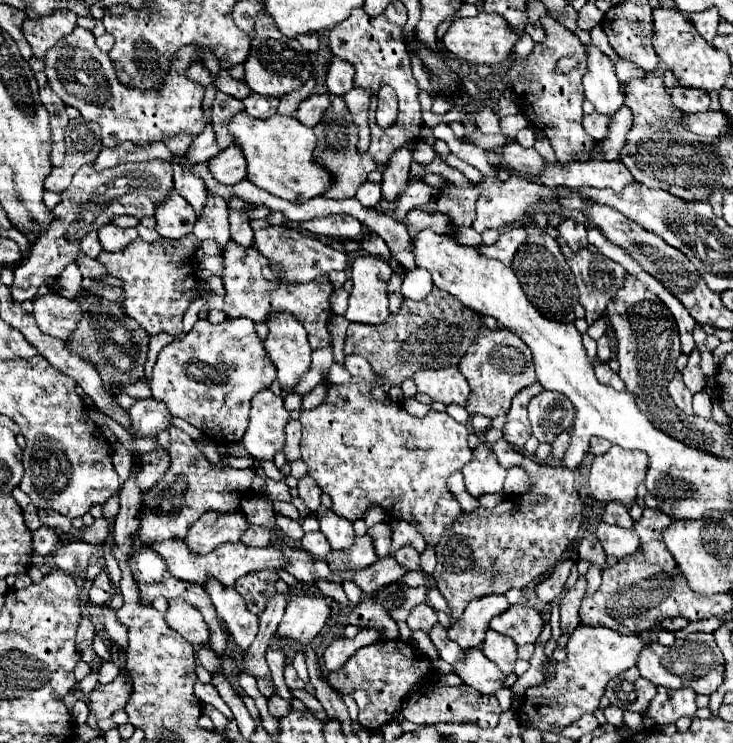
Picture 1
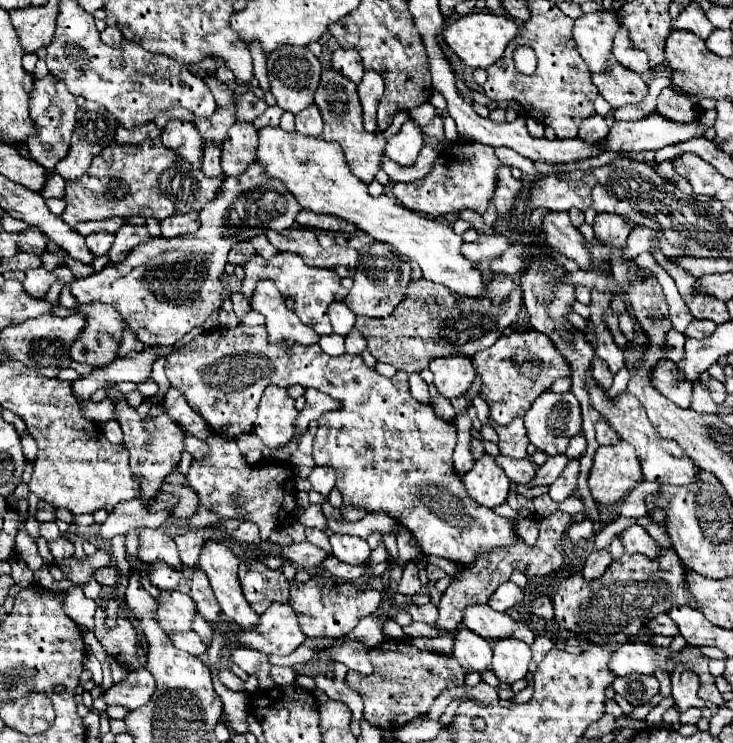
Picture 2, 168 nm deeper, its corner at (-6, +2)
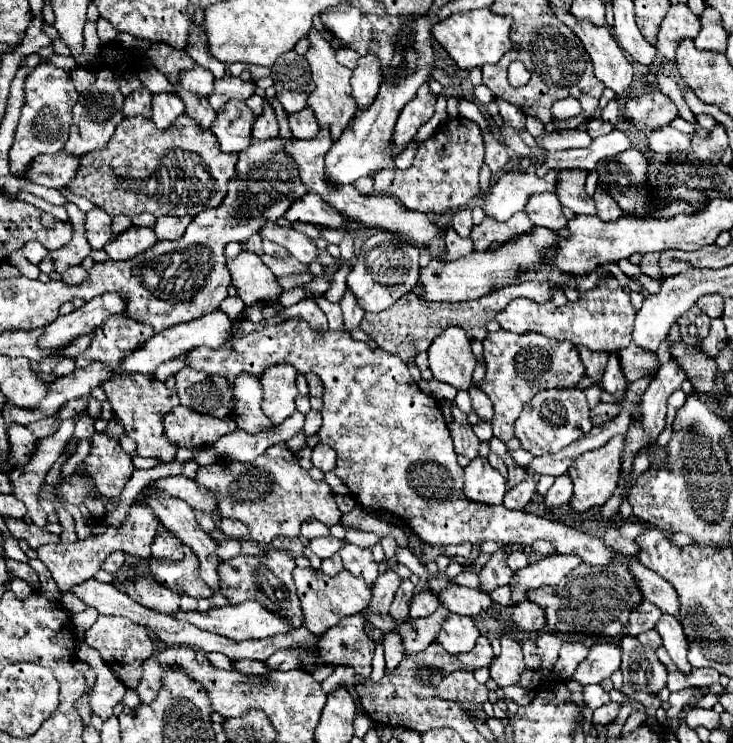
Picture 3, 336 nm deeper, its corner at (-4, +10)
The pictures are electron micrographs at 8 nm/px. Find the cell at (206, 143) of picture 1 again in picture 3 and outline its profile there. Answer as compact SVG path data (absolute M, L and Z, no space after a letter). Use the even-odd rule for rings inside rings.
M227 74L221 80L215 80L215 90L213 90L213 94L207 100L209 100L211 108L215 112L219 112L219 110L223 110L223 106L229 100L247 100L253 92L255 92L253 80L251 82L243 82L241 78L235 78L235 76Z

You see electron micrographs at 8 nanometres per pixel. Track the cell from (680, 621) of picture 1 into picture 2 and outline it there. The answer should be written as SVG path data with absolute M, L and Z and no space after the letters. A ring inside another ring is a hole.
M661 614L661 616L655 616L653 620L649 620L645 624L649 628L651 634L661 634L661 636L677 636L677 626L673 624L673 620L669 620L667 614Z

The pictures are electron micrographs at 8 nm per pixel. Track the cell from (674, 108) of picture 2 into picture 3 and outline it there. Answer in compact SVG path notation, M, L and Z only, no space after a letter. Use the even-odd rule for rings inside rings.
M647 92L637 98L631 98L623 106L623 118L635 122L635 126L649 126L649 128L661 128L669 126L669 122L679 114L673 100L665 94Z

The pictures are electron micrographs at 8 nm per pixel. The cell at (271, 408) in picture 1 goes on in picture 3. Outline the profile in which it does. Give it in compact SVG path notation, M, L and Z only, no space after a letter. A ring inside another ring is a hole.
M289 364L271 366L261 376L261 388L263 388L261 410L275 426L279 426L287 416L295 412L295 398L297 398L295 378L297 372Z

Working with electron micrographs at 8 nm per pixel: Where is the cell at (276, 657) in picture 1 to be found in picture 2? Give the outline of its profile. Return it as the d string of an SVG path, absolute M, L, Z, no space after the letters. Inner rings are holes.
M271 666L269 676L271 676L271 680L273 680L277 686L281 686L281 684L291 684L291 682L295 680L293 670L291 670L291 668L281 668L281 666Z

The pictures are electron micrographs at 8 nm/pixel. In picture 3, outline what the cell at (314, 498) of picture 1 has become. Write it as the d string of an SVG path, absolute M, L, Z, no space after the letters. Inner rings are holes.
M317 444L313 448L311 462L313 462L315 468L319 468L323 474L327 474L327 472L331 472L335 468L335 452L325 444Z

